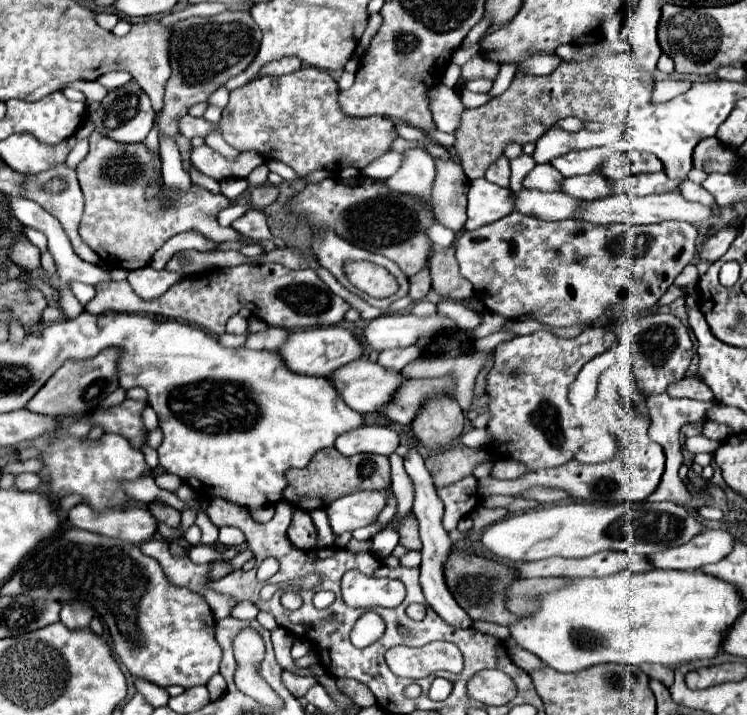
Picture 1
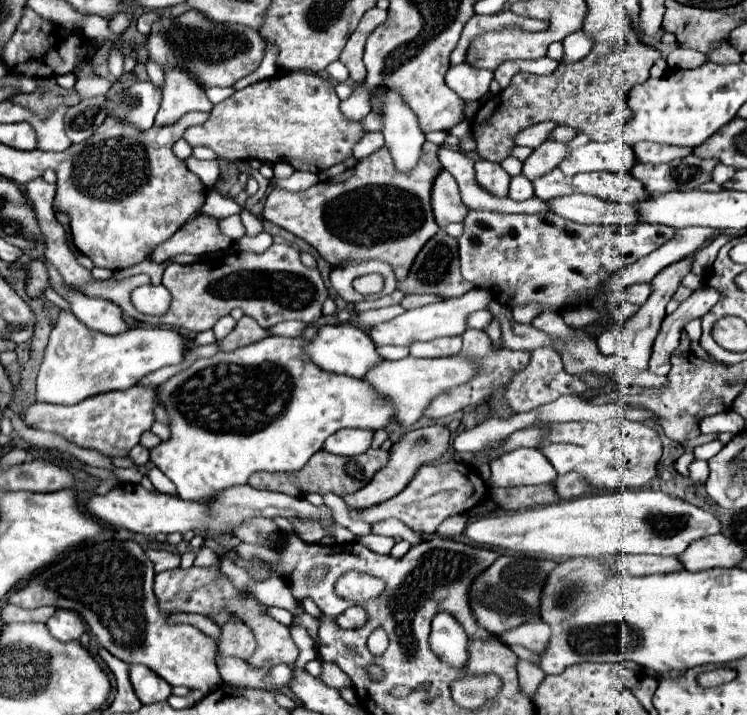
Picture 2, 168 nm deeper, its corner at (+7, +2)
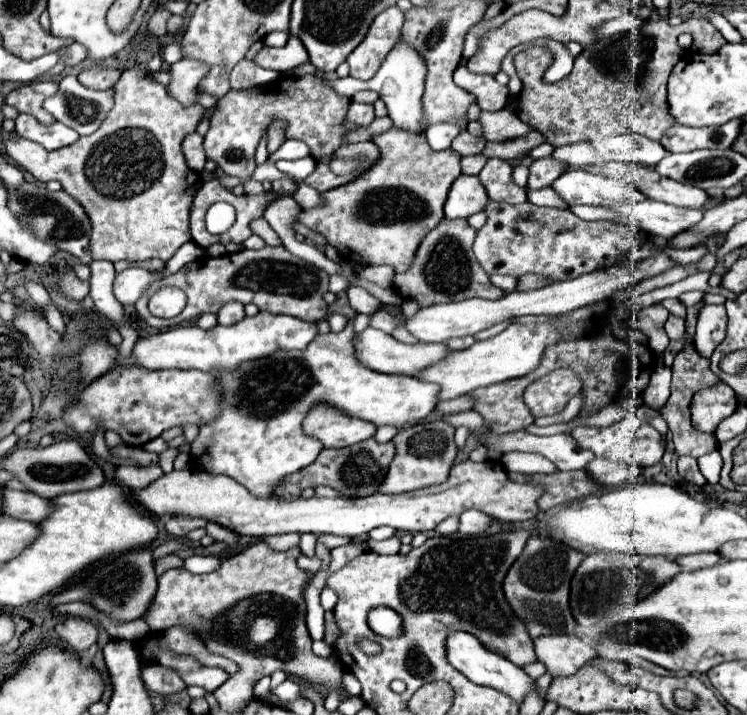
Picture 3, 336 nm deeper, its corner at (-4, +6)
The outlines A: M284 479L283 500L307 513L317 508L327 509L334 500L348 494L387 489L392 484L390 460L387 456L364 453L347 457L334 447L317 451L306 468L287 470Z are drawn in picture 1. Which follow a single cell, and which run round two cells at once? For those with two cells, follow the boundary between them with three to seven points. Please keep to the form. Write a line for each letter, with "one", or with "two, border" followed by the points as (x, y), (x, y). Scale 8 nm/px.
A: one

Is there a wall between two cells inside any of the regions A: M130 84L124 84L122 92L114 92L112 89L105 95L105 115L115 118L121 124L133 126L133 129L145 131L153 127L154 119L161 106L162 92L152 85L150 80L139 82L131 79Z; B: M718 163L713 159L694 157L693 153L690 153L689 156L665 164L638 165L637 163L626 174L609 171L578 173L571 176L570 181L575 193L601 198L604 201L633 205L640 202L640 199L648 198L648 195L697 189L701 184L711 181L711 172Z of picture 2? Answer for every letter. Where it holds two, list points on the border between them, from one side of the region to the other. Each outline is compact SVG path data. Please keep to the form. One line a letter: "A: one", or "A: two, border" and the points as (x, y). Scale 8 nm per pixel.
A: one
B: two, border (629, 172), (639, 182), (649, 194)

